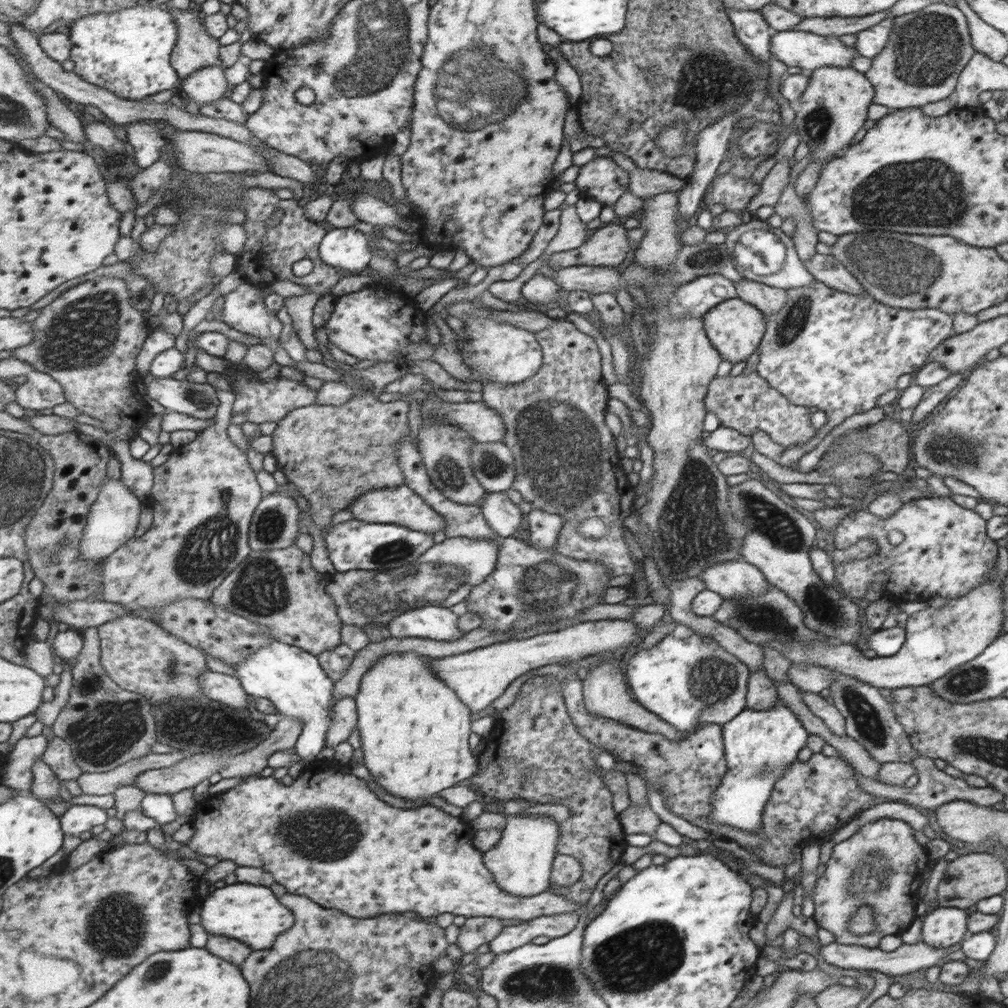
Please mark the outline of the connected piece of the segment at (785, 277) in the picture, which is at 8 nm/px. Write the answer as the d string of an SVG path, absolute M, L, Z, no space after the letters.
M787 235L780 240L783 247L785 247L785 258L782 267L773 274L761 275L760 283L784 291L789 288L809 286L814 282L814 278L807 272L802 261L797 257L792 240L789 240Z

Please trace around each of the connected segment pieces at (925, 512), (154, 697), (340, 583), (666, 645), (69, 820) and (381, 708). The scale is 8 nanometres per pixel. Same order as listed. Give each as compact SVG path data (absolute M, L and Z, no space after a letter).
M919 497L918 499L906 502L898 508L891 516L879 518L865 510L851 511L845 515L836 525L833 535L834 548L844 549L861 538L875 540L877 552L875 555L859 560L846 560L845 562L834 563L834 583L843 593L856 601L865 598L869 583L878 583L881 593L890 595L898 602L928 602L930 598L939 596L946 600L963 597L963 594L970 593L975 586L981 586L987 582L989 568L995 562L997 546L993 540L987 540L985 536L985 520L979 517L973 509L963 508L953 500L946 497Z
M137 615L121 617L98 628L102 664L109 676L125 690L146 696L155 705L174 698L207 697L198 678L206 673L207 658L201 650L167 633L159 624Z
M446 537L444 541L433 544L419 557L414 564L395 567L392 572L386 574L375 570L350 570L349 572L336 572L332 575L331 583L327 586L327 593L335 600L338 606L339 618L344 624L355 624L368 631L371 624L388 623L409 608L414 610L423 606L431 606L433 603L446 608L464 601L470 591L489 577L498 567L497 554L499 546L489 539L474 539L467 537Z
M679 624L672 633L648 650L638 648L637 653L627 662L625 671L627 686L630 686L635 700L679 732L693 732L711 724L722 726L737 717L742 710L748 709L746 696L751 670L747 664L725 651L713 639L698 636Z
M73 805L61 816L64 834L81 836L89 832L92 826L99 826L108 821L107 810L99 806Z
M413 652L387 654L364 672L355 693L356 727L359 731L363 765L391 796L405 800L425 800L461 780L473 777L476 756L467 748L471 714L465 703L431 669L431 658Z

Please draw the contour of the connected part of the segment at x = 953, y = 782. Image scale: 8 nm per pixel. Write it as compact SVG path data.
M922 755L913 756L909 762L914 767L917 773L917 783L912 788L906 788L904 785L893 786L886 785L877 780L871 778L865 778L861 776L854 767L851 766L855 772L854 777L858 779L858 785L862 787L864 791L872 794L874 797L889 797L894 798L897 801L904 802L908 805L914 806L921 811L925 811L930 808L937 808L942 804L962 800L970 803L975 803L977 806L993 806L998 802L1002 802L1004 794L999 792L993 787L973 788L969 786L962 778L956 778L943 773L943 771L937 769L931 758L923 757Z

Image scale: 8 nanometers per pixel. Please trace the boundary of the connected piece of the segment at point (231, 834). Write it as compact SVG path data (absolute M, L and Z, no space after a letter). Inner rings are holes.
M318 760L311 766L306 768L302 775L293 780L293 783L288 786L281 784L280 780L270 777L250 776L237 786L225 791L219 795L217 800L211 802L203 802L201 800L196 806L196 813L192 824L195 828L194 835L187 841L186 846L190 847L198 855L215 856L217 859L232 860L236 862L238 867L241 866L257 866L257 868L265 868L267 872L275 874L276 882L283 885L287 892L298 894L314 899L321 906L339 909L355 918L371 918L383 913L405 913L415 912L420 917L437 916L438 914L454 914L454 916L465 917L495 917L500 919L514 919L518 922L524 922L537 918L541 915L563 914L564 912L572 912L581 916L585 912L587 903L576 903L570 901L564 896L555 894L549 889L530 897L516 897L501 890L494 881L493 875L486 870L485 863L481 862L481 854L471 846L471 836L473 829L468 824L461 824L457 817L443 814L440 809L432 805L422 805L414 809L400 809L393 806L387 806L383 800L379 800L364 780L355 778L351 773L338 771L337 764L334 760ZM291 868L291 874L281 874L283 870Z

